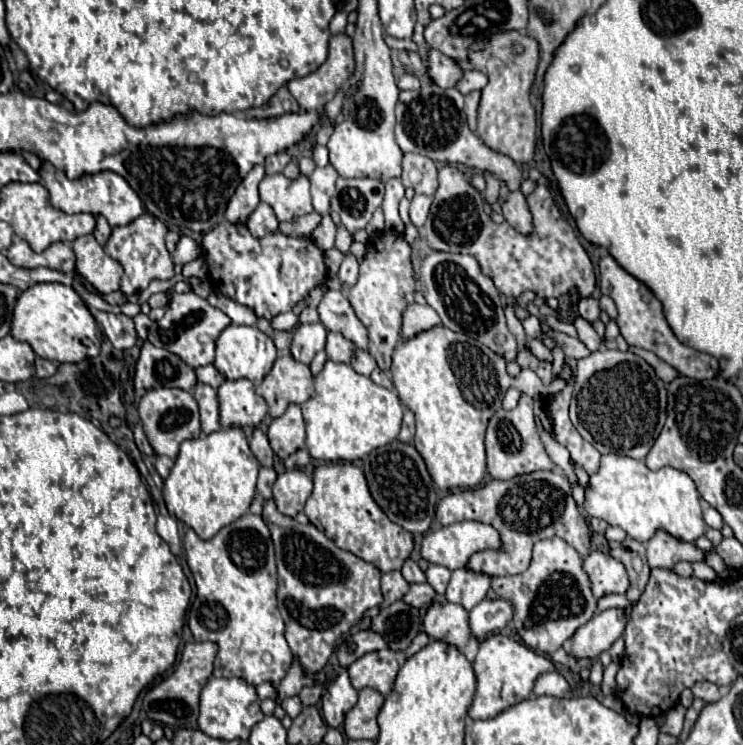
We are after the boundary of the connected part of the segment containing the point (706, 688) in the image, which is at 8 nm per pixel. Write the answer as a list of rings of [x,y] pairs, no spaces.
[[[700,681],[692,687],[692,693],[696,699],[702,699],[706,703],[712,703],[712,701],[718,701],[722,695],[720,695],[720,689],[718,685],[714,683],[708,683],[708,681]]]

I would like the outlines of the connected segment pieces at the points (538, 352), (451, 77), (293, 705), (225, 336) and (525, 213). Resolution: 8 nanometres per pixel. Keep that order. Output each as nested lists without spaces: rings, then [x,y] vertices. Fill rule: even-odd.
[[[532,339],[530,343],[530,349],[532,349],[532,353],[540,359],[540,361],[552,361],[552,351],[542,343],[542,341],[536,341],[536,339]]]
[[[434,49],[426,51],[424,55],[428,59],[426,77],[432,79],[432,83],[436,83],[442,89],[456,87],[458,79],[462,77],[462,69],[456,65],[456,61],[446,57],[446,55],[442,55],[440,51],[434,51]]]
[[[288,697],[282,701],[282,709],[290,715],[290,718],[294,719],[300,711],[302,711],[302,703],[300,703],[300,697]]]
[[[228,325],[220,337],[216,339],[216,359],[214,359],[214,367],[220,371],[220,375],[224,375],[224,379],[240,379],[246,377],[254,383],[260,383],[270,367],[274,365],[274,359],[278,357],[278,351],[274,347],[274,343],[270,343],[270,337],[264,335],[258,327],[246,327],[246,325]]]
[[[514,191],[508,195],[506,203],[502,205],[502,213],[506,217],[506,221],[522,235],[532,235],[534,227],[532,227],[532,215],[526,203],[526,197],[520,191]]]

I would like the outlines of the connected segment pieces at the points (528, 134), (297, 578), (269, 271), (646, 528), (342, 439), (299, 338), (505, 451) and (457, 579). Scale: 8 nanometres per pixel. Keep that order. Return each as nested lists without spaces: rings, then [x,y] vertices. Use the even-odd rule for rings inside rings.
[[[518,31],[494,33],[468,47],[468,61],[476,71],[486,73],[488,77],[488,85],[482,89],[478,105],[478,137],[490,149],[512,157],[516,163],[528,163],[534,157],[536,147],[536,111],[530,103],[530,87],[538,67],[538,41]],[[512,41],[520,41],[524,45],[522,55],[512,53]]]
[[[272,499],[264,503],[262,517],[276,547],[278,611],[286,623],[286,641],[306,673],[320,673],[334,651],[334,643],[362,619],[364,611],[382,603],[382,573],[372,563],[340,549],[312,523],[300,525],[282,515]]]
[[[222,221],[204,235],[202,247],[214,289],[232,297],[240,305],[254,309],[256,315],[264,319],[292,311],[292,307],[302,301],[310,289],[326,279],[324,253],[312,239],[288,237],[280,231],[256,239],[242,223],[234,225]]]
[[[618,453],[602,455],[600,469],[590,475],[584,493],[584,513],[588,517],[604,519],[608,525],[622,527],[640,543],[646,543],[658,529],[664,529],[666,533],[690,543],[704,535],[700,495],[690,475],[674,467],[652,471],[644,465],[644,461]]]
[[[326,361],[324,369],[316,375],[316,395],[302,405],[302,415],[306,421],[306,449],[314,459],[320,461],[358,461],[364,459],[376,447],[382,447],[398,437],[398,427],[402,423],[402,405],[394,391],[376,385],[370,377],[358,375],[346,363]]]
[[[308,323],[308,325],[302,325],[294,339],[292,339],[292,347],[290,347],[290,353],[294,355],[294,359],[310,365],[310,361],[314,359],[314,355],[318,351],[324,349],[324,343],[326,343],[326,327],[322,327],[320,323]]]
[[[522,395],[514,409],[510,409],[510,411],[498,409],[488,423],[486,463],[488,463],[488,473],[494,479],[512,479],[514,475],[532,473],[538,469],[548,469],[548,471],[556,469],[556,465],[552,463],[552,459],[548,457],[546,449],[540,441],[540,433],[536,429],[536,421],[534,421],[534,413],[532,413],[532,403],[534,403],[532,397]]]
[[[466,569],[452,571],[452,579],[446,589],[446,599],[450,603],[462,603],[468,611],[486,597],[490,589],[490,577],[482,573],[472,573]]]

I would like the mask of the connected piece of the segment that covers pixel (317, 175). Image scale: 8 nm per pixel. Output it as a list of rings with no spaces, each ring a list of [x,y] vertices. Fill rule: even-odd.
[[[332,165],[316,167],[310,179],[310,193],[312,193],[312,205],[314,211],[324,215],[330,211],[330,195],[334,195],[334,185],[338,179],[338,171]]]

